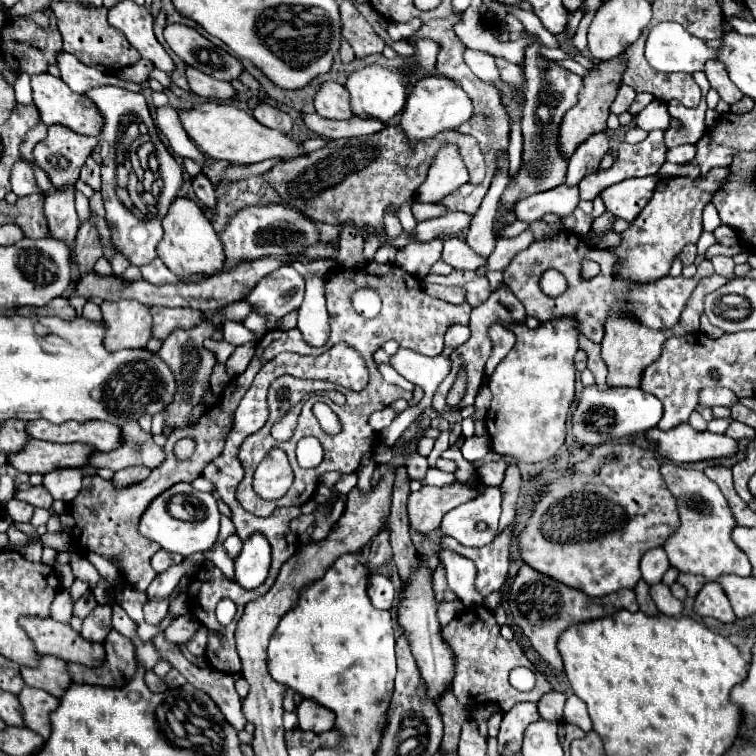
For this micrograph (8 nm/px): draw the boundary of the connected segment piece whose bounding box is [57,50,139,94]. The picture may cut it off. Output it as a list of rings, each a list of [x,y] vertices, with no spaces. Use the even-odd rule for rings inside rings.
[[[61,50],[57,54],[57,66],[61,70],[61,78],[63,82],[77,94],[85,94],[87,90],[95,88],[95,86],[103,86],[103,84],[113,84],[113,86],[123,86],[127,90],[133,90],[133,92],[139,92],[139,84],[125,84],[121,82],[117,76],[113,74],[103,74],[101,70],[97,68],[91,68],[91,66],[85,66],[83,62],[79,62],[73,54]]]

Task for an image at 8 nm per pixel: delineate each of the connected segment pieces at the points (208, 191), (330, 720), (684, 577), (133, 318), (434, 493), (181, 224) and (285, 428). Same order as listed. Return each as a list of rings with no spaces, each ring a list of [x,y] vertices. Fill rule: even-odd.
[[[201,172],[201,174],[197,174],[197,176],[191,180],[191,184],[193,184],[193,190],[195,190],[197,198],[199,198],[203,204],[207,204],[209,210],[213,210],[213,208],[215,208],[215,188],[213,188],[213,184],[209,182],[209,178]]]
[[[303,700],[297,706],[297,716],[299,716],[301,730],[311,730],[311,732],[321,734],[335,726],[335,712],[313,700]]]
[[[679,572],[677,582],[679,582],[679,584],[683,584],[683,586],[687,588],[689,596],[693,598],[693,596],[697,594],[697,590],[701,590],[701,586],[703,586],[707,580],[705,580],[705,578],[701,578],[699,574],[687,574],[687,572]]]
[[[105,300],[101,304],[103,320],[107,324],[105,346],[107,350],[121,348],[145,348],[151,338],[153,318],[149,306],[137,300]]]
[[[423,486],[419,492],[411,492],[407,500],[407,516],[409,516],[409,526],[415,528],[417,532],[433,532],[439,528],[441,518],[457,508],[463,502],[469,502],[475,498],[477,492],[471,486]]]
[[[177,196],[163,218],[163,230],[165,230],[165,236],[157,244],[157,256],[169,266],[173,274],[189,276],[193,272],[203,272],[211,276],[221,270],[225,262],[223,244],[219,236],[215,234],[211,220],[207,218],[207,214],[201,210],[201,206],[195,200],[187,196]]]
[[[301,401],[297,406],[293,406],[293,408],[285,414],[285,418],[279,420],[279,422],[271,428],[271,436],[273,436],[275,440],[279,440],[279,442],[291,440],[295,428],[297,428],[297,418],[299,418],[299,414],[301,414],[302,405],[303,402]]]

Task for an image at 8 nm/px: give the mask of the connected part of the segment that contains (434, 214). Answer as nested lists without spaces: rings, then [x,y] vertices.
[[[415,202],[413,204],[413,216],[417,222],[423,222],[423,220],[433,220],[433,218],[439,218],[439,216],[445,216],[449,214],[447,206],[443,206],[441,202],[435,202],[435,204],[423,204],[423,202]]]

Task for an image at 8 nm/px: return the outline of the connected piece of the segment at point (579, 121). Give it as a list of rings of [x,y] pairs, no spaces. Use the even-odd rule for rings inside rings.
[[[613,58],[607,62],[601,62],[597,68],[591,70],[591,74],[583,80],[583,90],[579,94],[579,102],[577,106],[573,106],[571,110],[567,110],[567,114],[563,116],[561,124],[559,124],[559,138],[557,138],[557,148],[561,152],[561,156],[567,160],[575,148],[579,144],[583,144],[589,136],[597,134],[597,132],[605,132],[607,130],[607,116],[609,116],[609,106],[617,94],[617,86],[621,84],[621,70],[625,70],[625,66],[621,66],[621,58]]]

